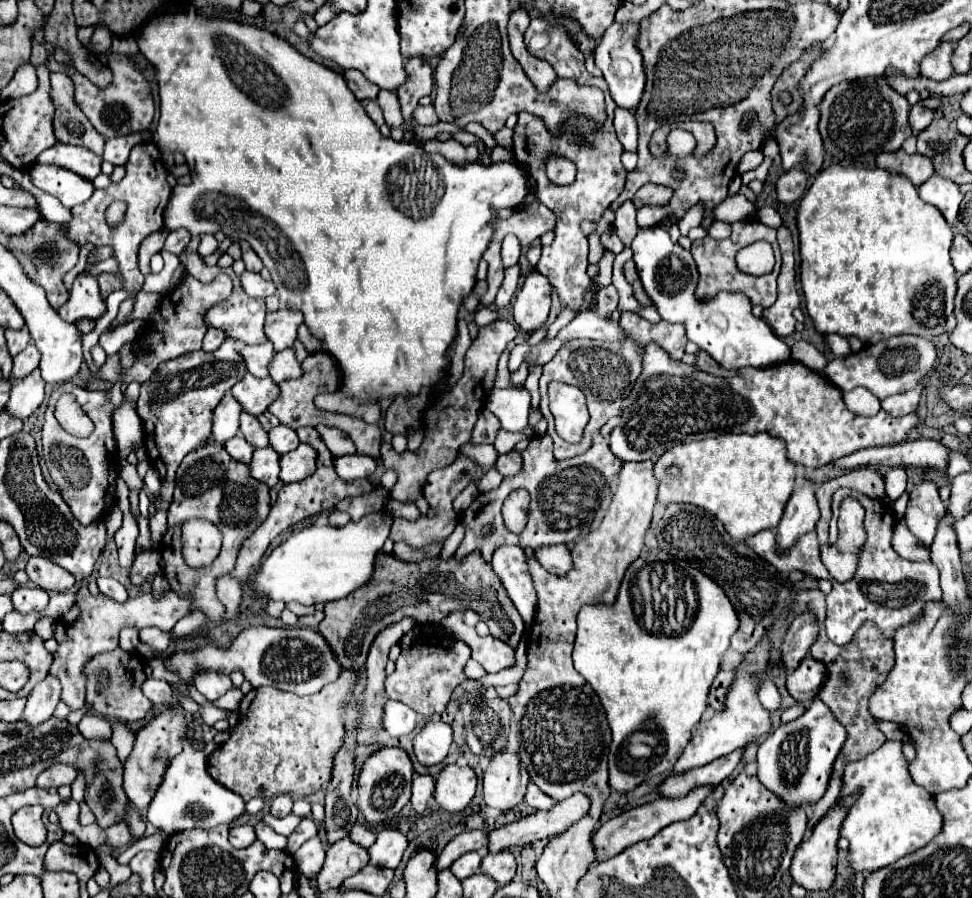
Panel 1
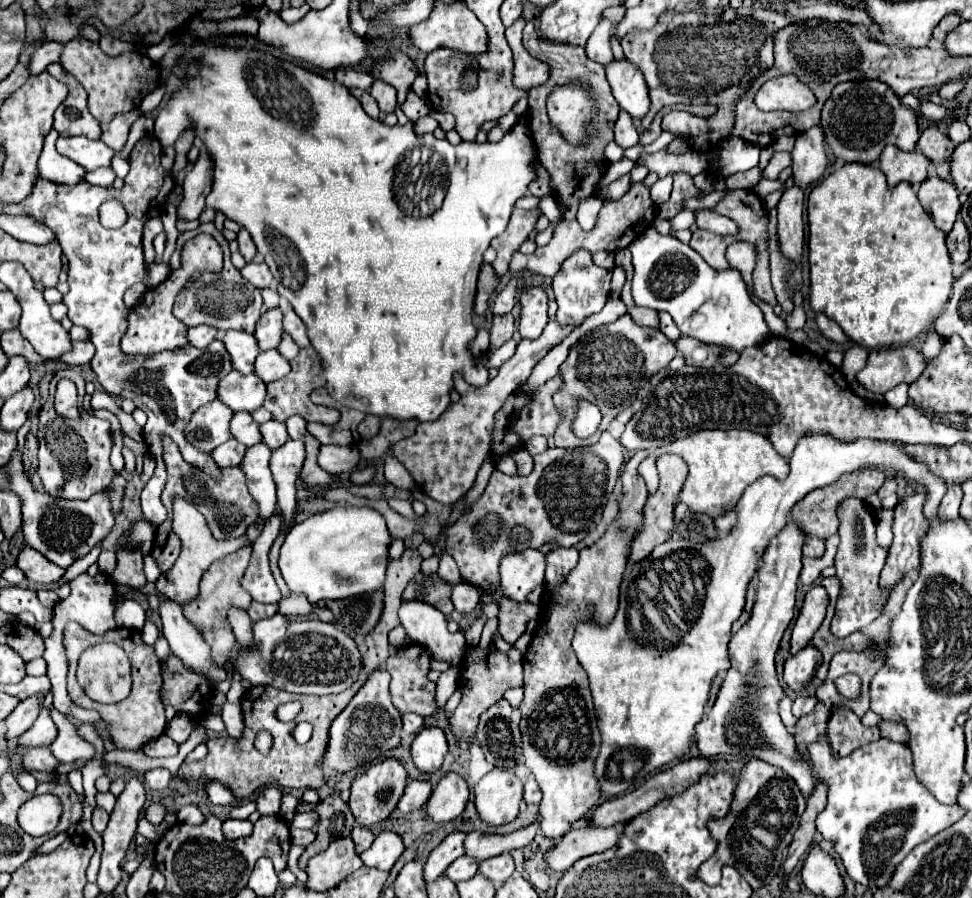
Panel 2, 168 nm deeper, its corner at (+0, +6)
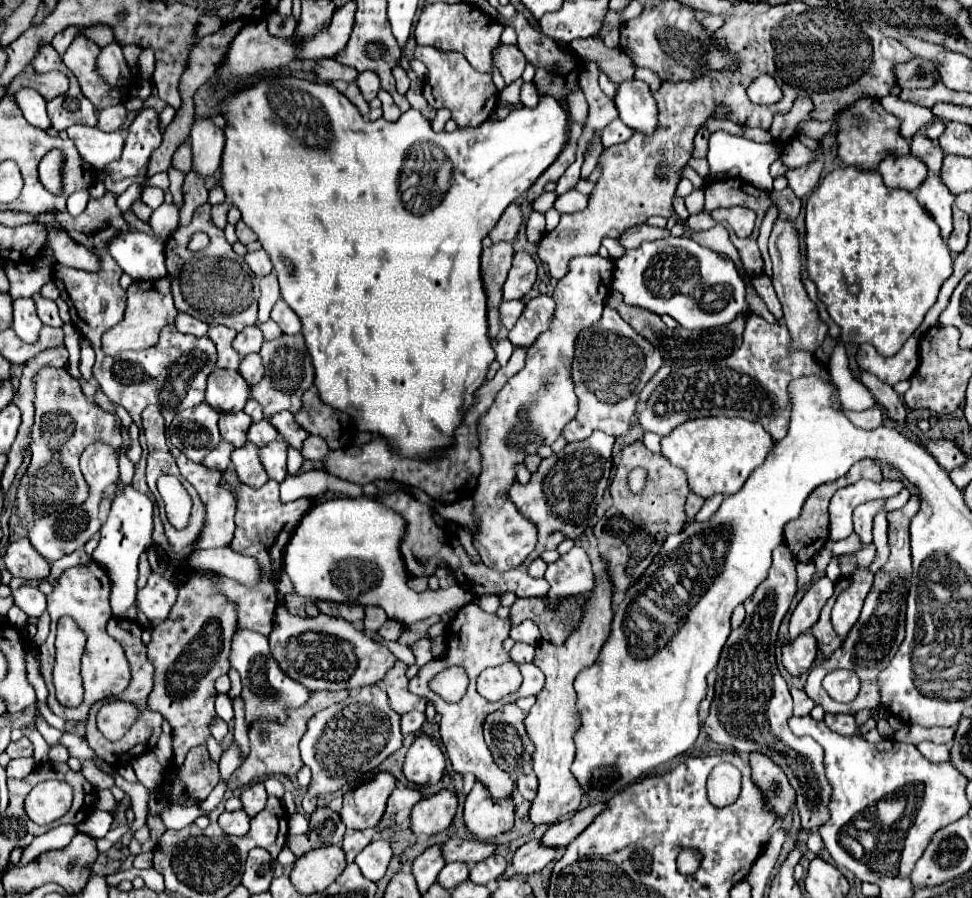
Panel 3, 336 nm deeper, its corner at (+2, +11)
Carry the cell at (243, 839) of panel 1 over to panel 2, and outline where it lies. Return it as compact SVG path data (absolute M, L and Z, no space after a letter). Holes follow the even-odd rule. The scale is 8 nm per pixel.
M225 820L223 822L223 834L229 840L237 840L243 836L249 836L253 832L253 824L249 820Z

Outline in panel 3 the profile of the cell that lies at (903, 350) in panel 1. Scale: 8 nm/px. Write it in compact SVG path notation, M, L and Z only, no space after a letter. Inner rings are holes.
M911 337L899 353L895 353L893 357L883 357L879 355L871 345L861 345L855 359L857 365L873 375L877 375L883 383L895 385L897 381L909 379L917 365L919 365L919 349L917 349L919 341L915 337Z

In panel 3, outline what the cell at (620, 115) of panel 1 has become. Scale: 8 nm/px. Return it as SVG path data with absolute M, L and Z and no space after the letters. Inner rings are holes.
M619 117L613 119L603 131L601 131L601 143L603 147L611 147L617 143L625 143L633 135L633 129L627 127Z

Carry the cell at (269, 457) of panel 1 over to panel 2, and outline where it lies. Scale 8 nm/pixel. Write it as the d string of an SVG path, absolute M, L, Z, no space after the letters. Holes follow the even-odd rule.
M259 442L247 448L245 458L241 462L241 468L247 478L247 488L255 498L259 506L259 518L263 520L269 520L273 516L273 510L277 504L275 482L269 470L269 458L271 458L271 450L263 442Z

